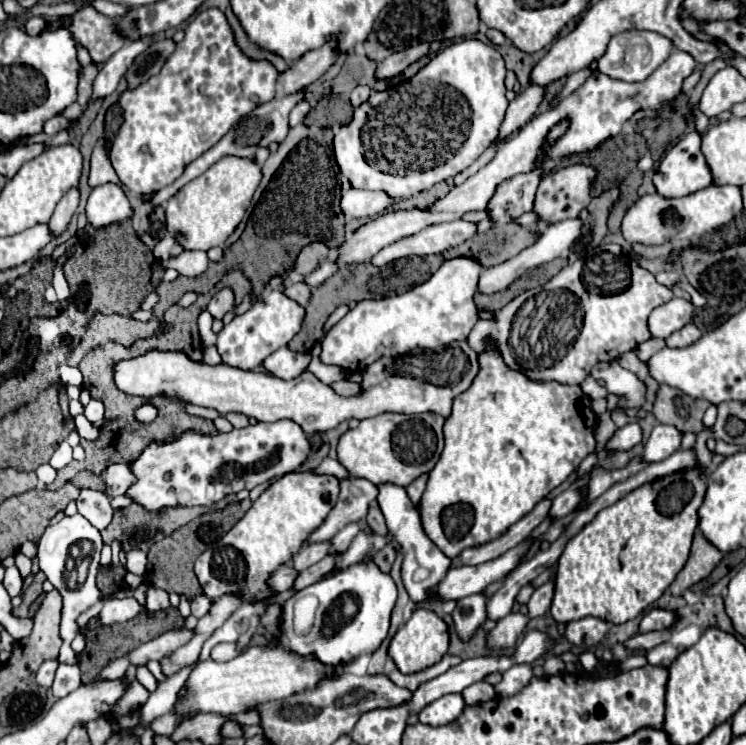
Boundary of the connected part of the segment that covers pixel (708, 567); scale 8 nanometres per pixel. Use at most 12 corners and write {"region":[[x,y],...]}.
{"region":[[698,529],[690,559],[670,591],[682,595],[706,579],[722,553]]}

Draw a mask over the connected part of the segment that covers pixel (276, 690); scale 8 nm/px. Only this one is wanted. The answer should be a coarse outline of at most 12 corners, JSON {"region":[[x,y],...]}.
{"region":[[248,647],[188,677],[178,717],[242,713],[310,689],[324,665]]}

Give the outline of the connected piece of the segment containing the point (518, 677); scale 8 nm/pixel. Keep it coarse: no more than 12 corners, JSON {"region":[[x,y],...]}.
{"region":[[524,663],[504,671],[494,687],[500,697],[516,695],[530,679],[532,667]]}

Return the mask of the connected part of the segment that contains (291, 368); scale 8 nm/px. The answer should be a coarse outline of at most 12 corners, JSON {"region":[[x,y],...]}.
{"region":[[282,347],[264,359],[280,379],[294,379],[312,357]]}

